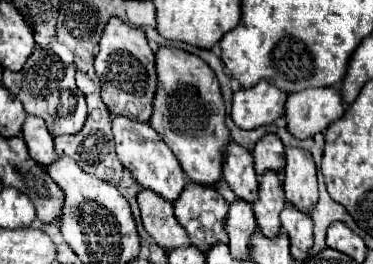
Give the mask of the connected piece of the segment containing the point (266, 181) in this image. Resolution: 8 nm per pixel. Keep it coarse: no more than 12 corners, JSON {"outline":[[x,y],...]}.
{"outline":[[273,170],[261,174],[255,210],[259,230],[275,238],[285,206]]}

